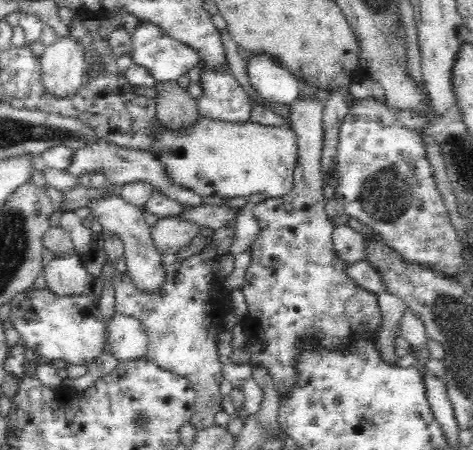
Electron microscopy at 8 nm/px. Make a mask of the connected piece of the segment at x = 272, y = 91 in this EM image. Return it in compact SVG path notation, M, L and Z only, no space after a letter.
M252 56L248 76L251 86L267 102L291 106L301 94L301 81L269 57Z

